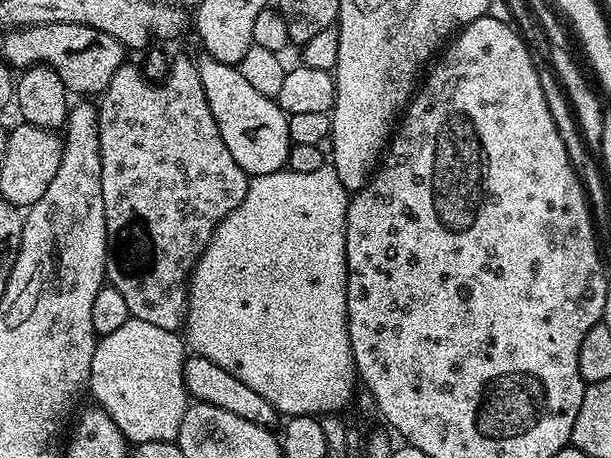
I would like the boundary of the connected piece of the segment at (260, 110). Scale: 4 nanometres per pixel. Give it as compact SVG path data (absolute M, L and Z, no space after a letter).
M206 54L200 57L197 63L209 110L217 122L221 142L225 142L229 154L233 154L237 166L241 166L248 177L284 171L292 142L287 125L288 115L280 108L278 99L261 94L249 86L245 74L241 74L236 65L217 62Z

